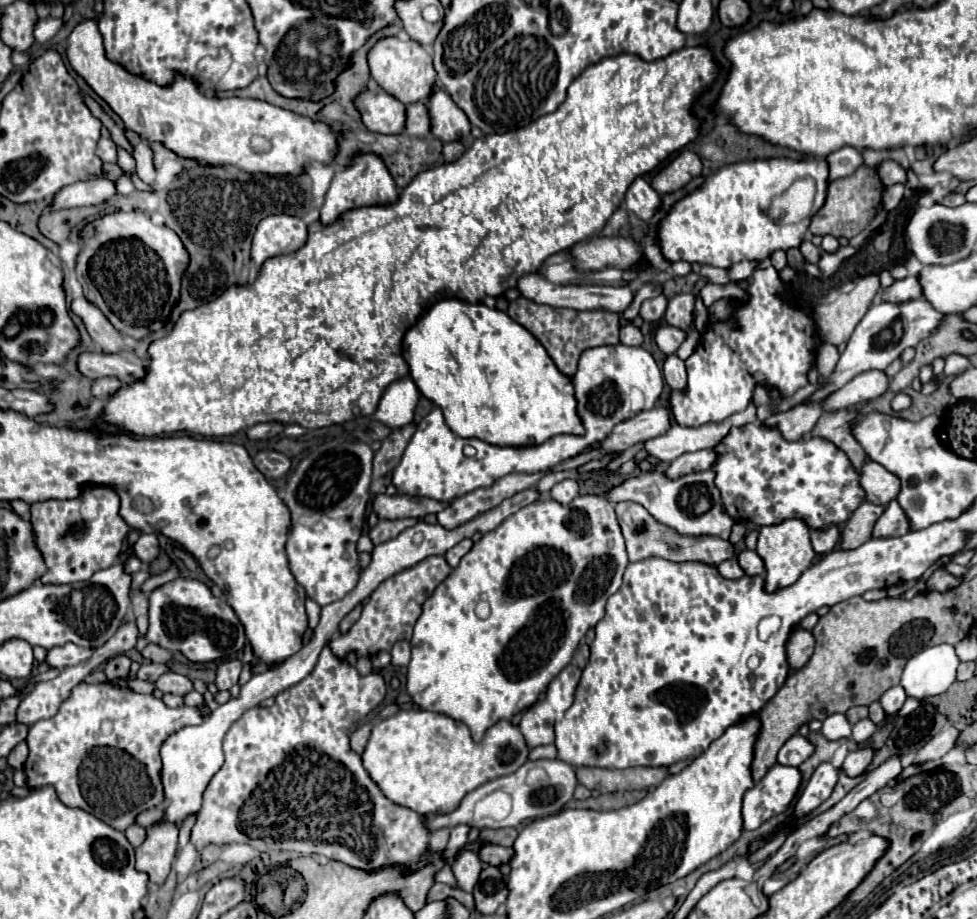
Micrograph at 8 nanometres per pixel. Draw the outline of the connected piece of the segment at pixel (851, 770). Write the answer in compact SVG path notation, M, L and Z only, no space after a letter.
M865 746L865 748L859 748L855 752L851 752L847 756L847 760L843 762L843 772L847 772L849 776L859 776L861 772L867 770L867 766L873 762L873 756L875 756L875 750L871 746Z

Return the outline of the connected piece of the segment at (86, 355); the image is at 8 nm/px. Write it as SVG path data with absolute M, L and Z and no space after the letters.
M83 352L77 358L77 370L85 378L101 378L101 376L117 376L123 384L133 382L145 374L145 362L131 362L121 354L105 354L105 352Z

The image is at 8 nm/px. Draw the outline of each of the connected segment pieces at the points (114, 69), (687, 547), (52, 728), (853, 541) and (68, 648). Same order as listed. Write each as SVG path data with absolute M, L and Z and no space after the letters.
M87 18L79 22L73 32L67 38L67 60L71 68L99 94L111 110L123 120L127 130L137 132L145 140L157 140L163 142L169 150L175 150L175 154L185 156L185 158L199 158L201 162L209 164L235 164L245 172L257 174L301 174L303 164L309 160L321 162L321 164L331 164L335 156L335 138L337 134L329 130L327 124L323 122L313 122L311 118L299 116L295 112L283 110L279 106L253 100L253 98L217 98L217 96L205 96L199 90L199 82L191 76L183 76L175 72L175 78L167 86L159 86L151 80L145 80L139 74L133 74L125 70L121 64L111 62L105 54L103 48L103 36L99 32L97 20Z
M617 502L615 512L619 518L619 526L623 530L625 542L627 542L627 552L629 552L631 562L643 560L649 556L659 556L659 558L673 560L673 562L695 560L695 562L707 562L711 566L717 566L725 558L733 556L731 542L723 542L721 538L697 538L697 540L695 538L683 538L683 536L675 534L675 530L667 530L667 526L655 522L651 518L651 514L647 514L647 510L643 510L643 506L639 506L635 502Z
M81 682L71 690L71 696L59 706L57 714L47 720L39 720L29 728L27 746L29 758L23 766L29 788L55 786L59 800L67 806L81 808L115 830L125 830L133 824L135 816L147 808L163 802L163 788L159 782L159 746L175 730L201 724L205 714L199 706L169 708L153 694L137 694L129 688L121 688L113 682L87 684Z
M863 502L847 520L847 524L843 526L843 544L841 548L855 548L861 546L863 542L867 542L871 538L871 530L875 520L879 518L879 514L883 512L885 506L881 504L873 504L873 502Z
M65 644L65 646L59 646L59 648L51 648L47 652L47 658L45 662L51 666L51 668L67 668L67 666L75 666L83 660L87 660L91 656L91 650L87 648L81 648L81 646L75 646L75 644Z

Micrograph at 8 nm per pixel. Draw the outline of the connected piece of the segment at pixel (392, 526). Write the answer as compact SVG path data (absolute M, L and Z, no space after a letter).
M381 520L369 534L369 538L373 540L373 544L381 544L381 542L387 542L395 536L399 536L405 528L409 526L415 526L417 520Z

